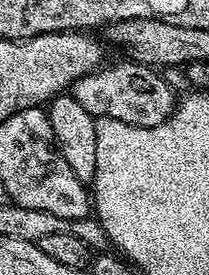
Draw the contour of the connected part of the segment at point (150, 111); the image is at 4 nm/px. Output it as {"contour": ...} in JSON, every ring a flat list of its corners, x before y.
{"contour":[[127,61,112,63,87,72,72,84,70,94,89,111,100,119,117,119,135,127,157,127,172,116,178,103,178,95,166,80,160,79,161,72,146,63]]}

